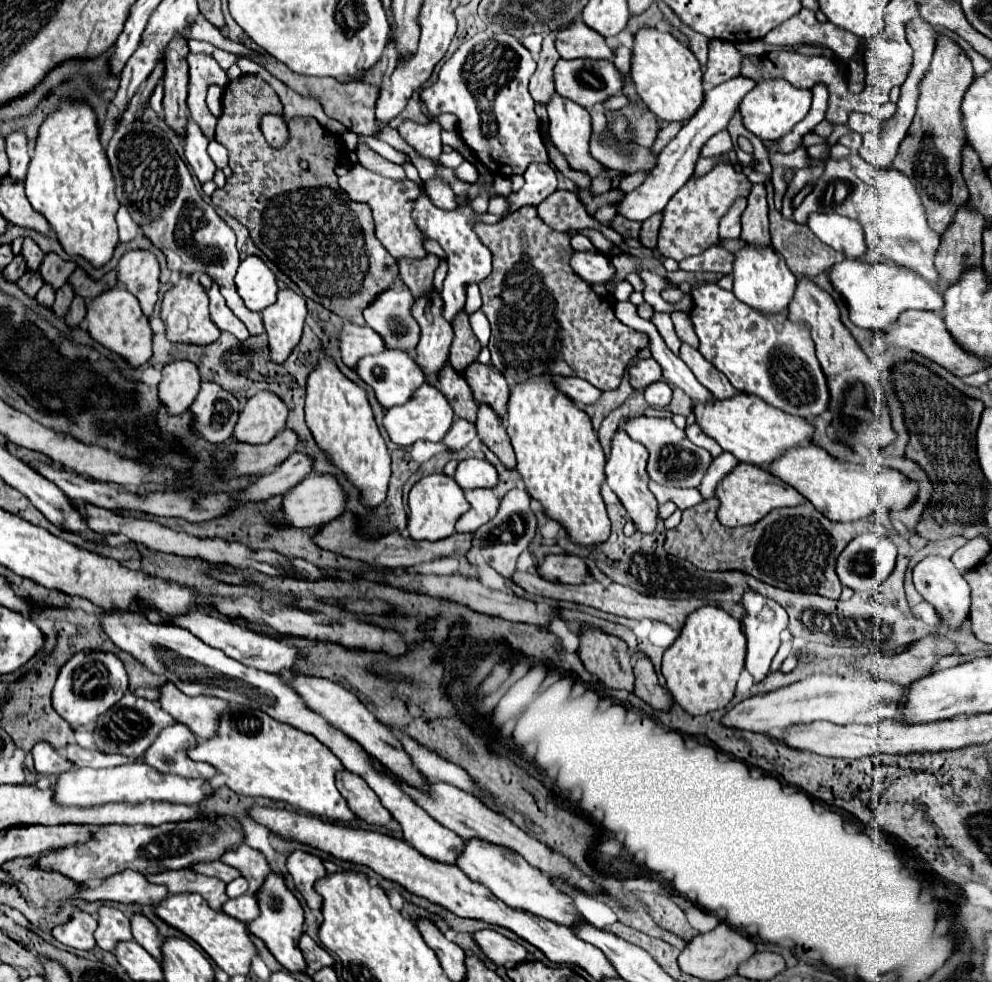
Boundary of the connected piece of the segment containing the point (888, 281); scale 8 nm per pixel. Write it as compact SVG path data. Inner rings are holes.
M843 260L829 268L827 278L831 286L843 296L849 310L849 320L855 326L873 332L887 330L891 324L895 324L899 314L905 310L915 308L915 310L939 312L943 308L943 296L931 290L931 286L917 272L909 268L899 268L889 264L869 264L859 260Z

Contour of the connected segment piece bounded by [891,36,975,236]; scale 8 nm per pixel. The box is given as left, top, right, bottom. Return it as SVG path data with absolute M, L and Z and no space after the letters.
M937 36L933 60L923 80L919 82L919 100L913 124L907 130L897 158L891 164L915 184L925 206L929 228L935 230L939 236L943 236L943 232L951 226L957 210L969 198L965 180L961 176L961 150L965 140L961 130L959 104L963 102L963 96L973 80L973 64L965 56L965 52L947 36Z

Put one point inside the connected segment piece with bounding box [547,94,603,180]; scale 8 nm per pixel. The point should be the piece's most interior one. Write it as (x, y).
(569, 125)

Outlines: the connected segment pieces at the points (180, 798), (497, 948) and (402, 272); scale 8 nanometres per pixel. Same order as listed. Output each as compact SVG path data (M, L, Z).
M123 764L105 770L79 768L77 772L65 772L53 786L55 800L63 806L99 806L109 802L129 802L139 804L143 800L165 800L175 804L199 804L213 796L213 786L207 780L187 780L173 774L161 774L147 764Z
M487 928L487 930L479 930L473 934L475 944L479 946L479 950L497 966L503 966L505 962L523 962L527 956L527 950L519 944L513 942L509 938L505 938L503 934Z
M429 254L423 260L403 260L399 264L399 278L407 284L415 298L427 296L433 290L433 272L439 266L439 258Z

